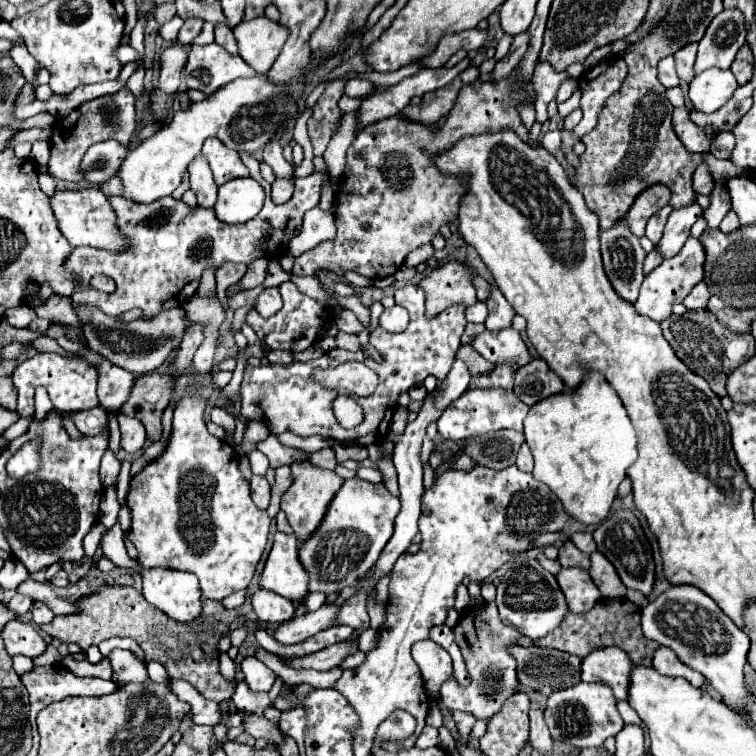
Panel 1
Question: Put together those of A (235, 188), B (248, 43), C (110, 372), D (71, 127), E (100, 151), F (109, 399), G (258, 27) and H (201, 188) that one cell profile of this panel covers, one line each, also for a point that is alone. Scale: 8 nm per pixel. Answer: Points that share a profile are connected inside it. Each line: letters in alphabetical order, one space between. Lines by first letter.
A
B G
C F
D
E
H

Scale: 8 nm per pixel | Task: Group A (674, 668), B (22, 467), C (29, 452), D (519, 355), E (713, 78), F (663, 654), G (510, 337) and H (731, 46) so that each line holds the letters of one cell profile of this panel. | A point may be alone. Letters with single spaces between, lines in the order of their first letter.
A F
B C
D G
E
H

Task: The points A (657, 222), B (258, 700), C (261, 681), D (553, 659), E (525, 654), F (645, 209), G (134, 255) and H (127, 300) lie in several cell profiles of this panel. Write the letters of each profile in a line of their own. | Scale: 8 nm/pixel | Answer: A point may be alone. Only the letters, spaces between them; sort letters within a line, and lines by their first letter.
A
B
C
D E
F
G H

